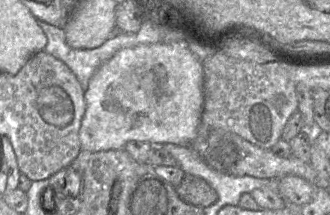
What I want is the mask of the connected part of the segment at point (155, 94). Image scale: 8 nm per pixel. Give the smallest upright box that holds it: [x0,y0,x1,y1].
[79,43,204,152]

